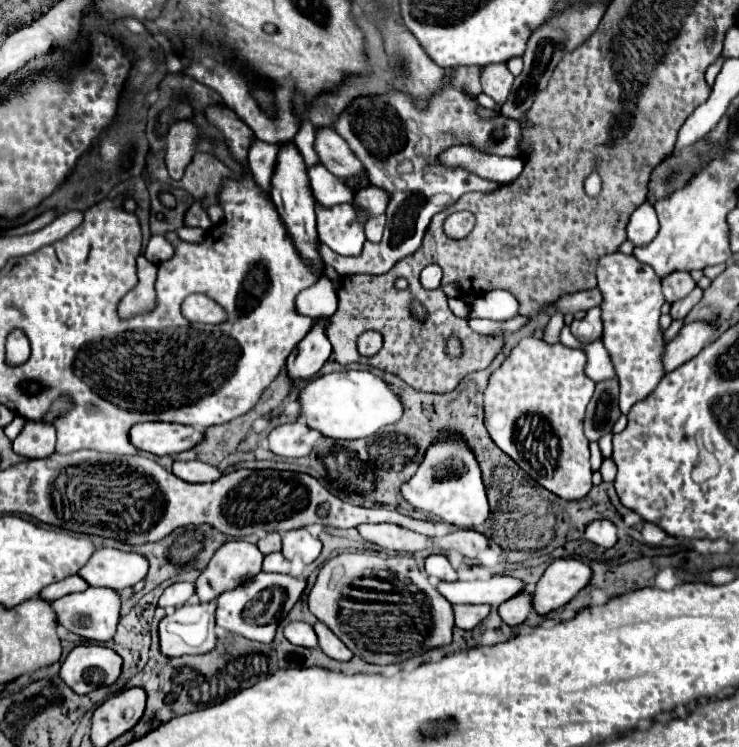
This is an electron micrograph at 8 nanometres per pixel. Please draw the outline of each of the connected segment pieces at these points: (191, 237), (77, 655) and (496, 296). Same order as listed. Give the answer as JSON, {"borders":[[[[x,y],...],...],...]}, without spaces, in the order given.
{"borders":[[[[180,228],[178,236],[184,242],[200,242],[204,238],[204,230],[200,230],[200,228]]],[[[80,644],[64,660],[60,678],[76,692],[90,694],[100,686],[110,686],[118,680],[122,668],[120,656],[100,644]]],[[[492,290],[468,306],[468,320],[470,318],[488,318],[488,320],[508,320],[518,314],[518,302],[516,298],[506,290]]]]}

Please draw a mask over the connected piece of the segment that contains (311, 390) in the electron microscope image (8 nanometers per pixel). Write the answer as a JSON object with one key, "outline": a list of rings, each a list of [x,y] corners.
{"outline":[[[344,370],[312,378],[298,392],[298,402],[300,418],[304,418],[306,426],[334,440],[368,438],[402,416],[398,396],[386,386],[386,382],[368,370]]]}

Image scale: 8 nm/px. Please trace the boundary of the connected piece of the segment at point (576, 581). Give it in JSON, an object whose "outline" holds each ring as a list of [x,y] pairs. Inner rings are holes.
{"outline":[[[578,558],[552,560],[536,584],[532,594],[532,608],[540,616],[558,610],[590,582],[590,576],[592,570]]]}

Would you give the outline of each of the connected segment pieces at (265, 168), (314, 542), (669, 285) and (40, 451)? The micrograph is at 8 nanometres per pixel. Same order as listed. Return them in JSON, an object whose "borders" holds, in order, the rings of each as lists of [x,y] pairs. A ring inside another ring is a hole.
{"borders":[[[[257,138],[252,142],[248,150],[248,166],[256,180],[256,184],[268,192],[268,184],[272,180],[272,172],[276,168],[276,152],[280,152],[280,146],[266,144]]],[[[306,528],[290,530],[282,536],[282,554],[290,562],[310,564],[322,552],[322,542],[314,538]]],[[[674,272],[672,276],[666,276],[662,280],[664,300],[668,304],[672,304],[676,300],[682,300],[684,296],[688,296],[694,290],[694,286],[696,286],[696,282],[690,278],[688,272]]],[[[26,420],[24,430],[14,440],[14,452],[24,458],[48,458],[54,454],[56,430],[51,424]]]]}

